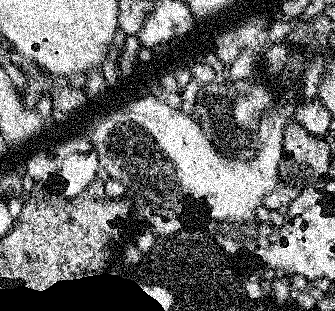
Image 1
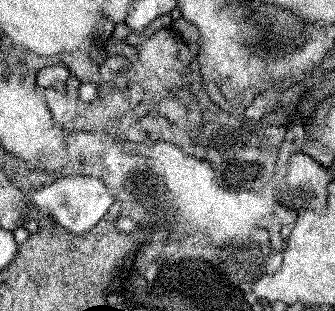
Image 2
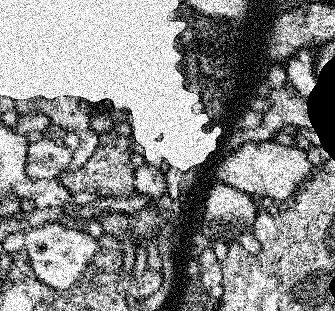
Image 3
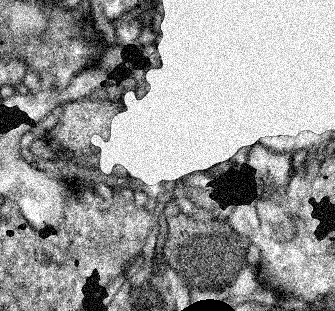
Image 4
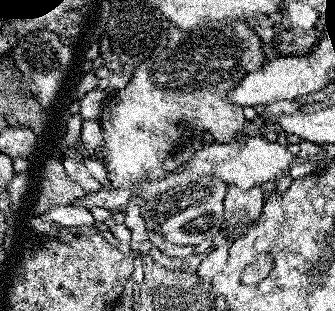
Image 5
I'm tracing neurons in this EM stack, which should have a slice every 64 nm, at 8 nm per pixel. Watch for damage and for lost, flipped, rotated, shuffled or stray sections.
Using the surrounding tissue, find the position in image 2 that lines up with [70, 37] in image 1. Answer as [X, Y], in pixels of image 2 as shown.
[60, 26]

